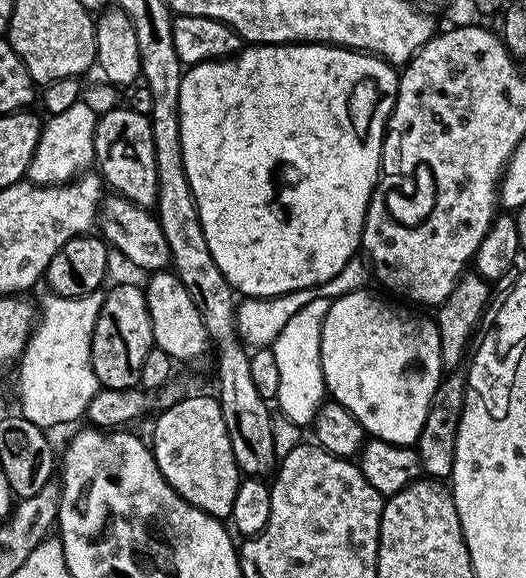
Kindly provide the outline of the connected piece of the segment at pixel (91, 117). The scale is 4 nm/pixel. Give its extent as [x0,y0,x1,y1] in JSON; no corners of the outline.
[26,100,97,186]

